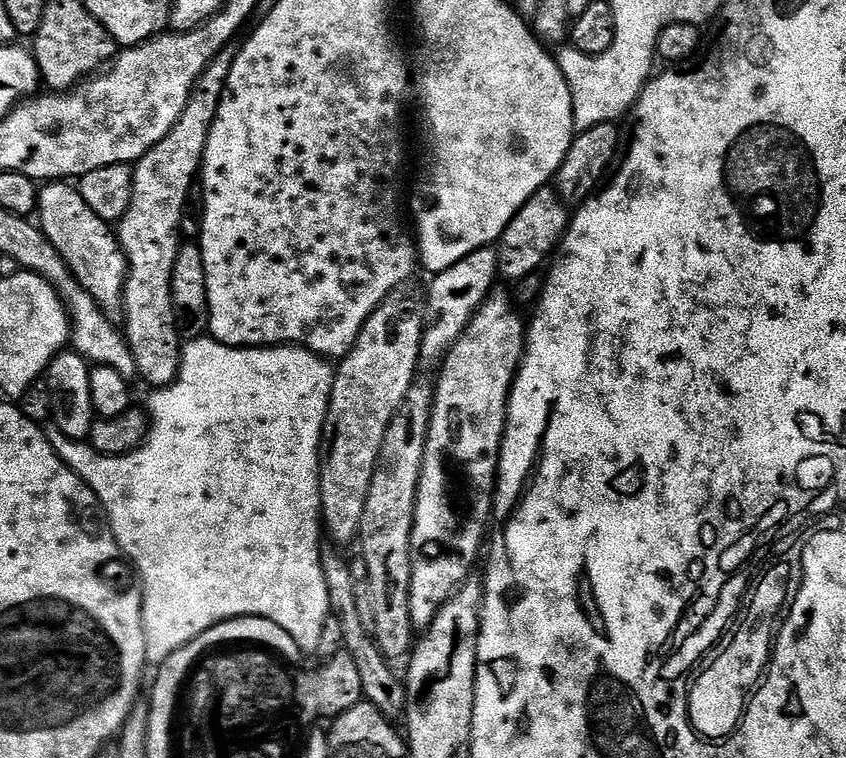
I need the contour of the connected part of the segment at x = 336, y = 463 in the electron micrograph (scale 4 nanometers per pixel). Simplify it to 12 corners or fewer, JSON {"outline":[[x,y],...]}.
{"outline":[[381,304],[332,378],[323,531],[357,539],[421,313]]}

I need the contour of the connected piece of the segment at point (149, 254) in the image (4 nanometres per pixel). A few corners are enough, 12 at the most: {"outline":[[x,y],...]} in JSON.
{"outline":[[240,44],[194,82],[132,168],[118,221],[122,331],[136,376],[180,372],[172,271],[184,203]]}

